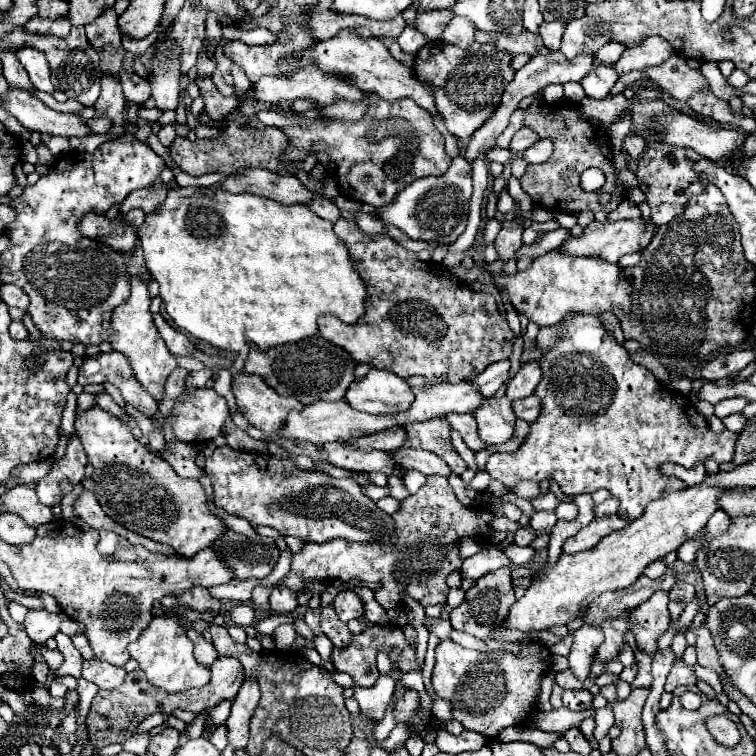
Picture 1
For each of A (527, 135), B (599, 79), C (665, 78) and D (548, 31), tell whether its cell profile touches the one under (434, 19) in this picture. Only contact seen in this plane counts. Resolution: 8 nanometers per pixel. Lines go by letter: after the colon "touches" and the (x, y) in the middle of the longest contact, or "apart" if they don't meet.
A: apart
B: apart
C: apart
D: apart

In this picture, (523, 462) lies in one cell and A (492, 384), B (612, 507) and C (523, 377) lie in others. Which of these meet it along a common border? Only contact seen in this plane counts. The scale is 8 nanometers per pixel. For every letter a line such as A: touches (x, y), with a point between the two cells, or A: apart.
A: apart
B: touches (619, 502)
C: touches (540, 377)

